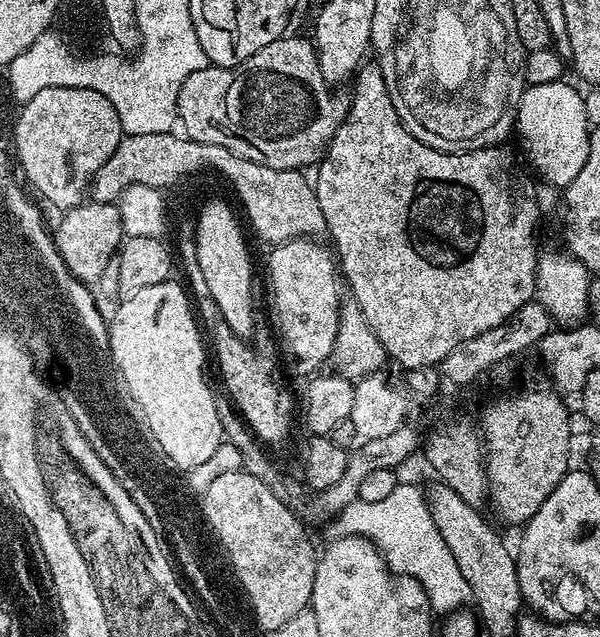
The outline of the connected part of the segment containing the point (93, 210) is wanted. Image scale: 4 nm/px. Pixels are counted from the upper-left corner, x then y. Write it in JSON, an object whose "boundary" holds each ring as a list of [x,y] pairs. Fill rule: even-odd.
{"boundary":[[[83,203],[74,209],[65,210],[61,217],[62,222],[59,223],[58,230],[54,229],[52,234],[68,271],[85,283],[101,282],[104,271],[115,260],[124,240],[117,204]]]}

